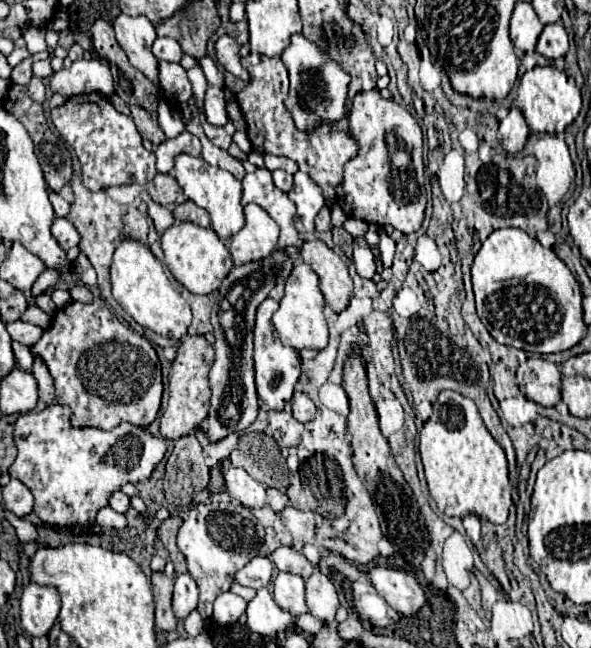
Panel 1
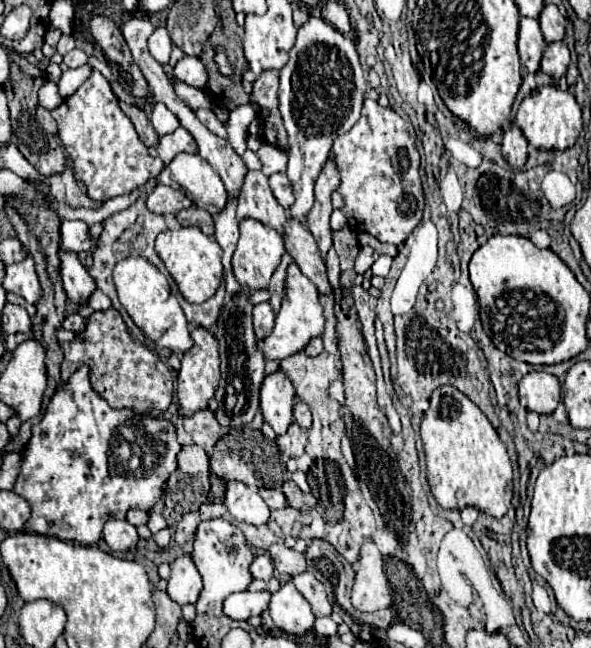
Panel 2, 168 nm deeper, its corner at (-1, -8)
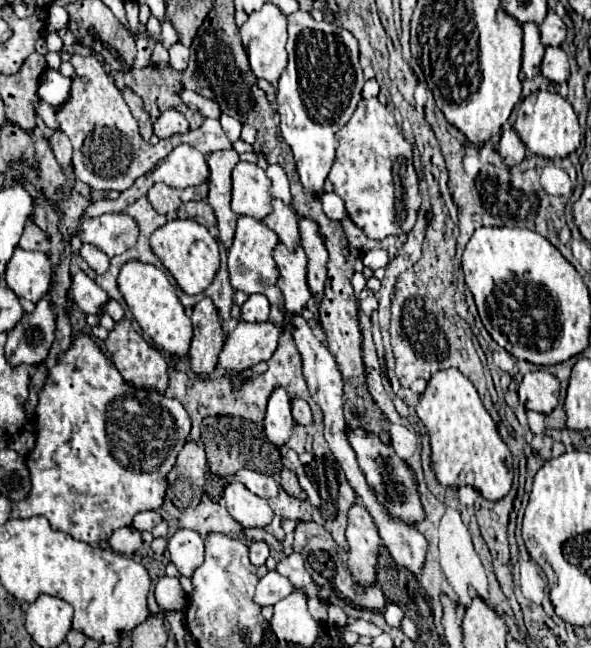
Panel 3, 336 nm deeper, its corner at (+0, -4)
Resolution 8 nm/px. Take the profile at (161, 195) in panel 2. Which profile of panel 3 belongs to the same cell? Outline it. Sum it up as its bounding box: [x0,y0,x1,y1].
[148,182,208,214]

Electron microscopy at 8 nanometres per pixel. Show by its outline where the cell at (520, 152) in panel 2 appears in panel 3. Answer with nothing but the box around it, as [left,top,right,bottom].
[498,128,526,166]

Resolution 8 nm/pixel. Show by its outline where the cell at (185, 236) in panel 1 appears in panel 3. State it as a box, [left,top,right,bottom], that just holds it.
[150,220,220,294]

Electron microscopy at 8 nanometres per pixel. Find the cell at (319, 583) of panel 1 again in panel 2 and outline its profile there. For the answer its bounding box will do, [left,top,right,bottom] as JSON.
[291,572,331,618]

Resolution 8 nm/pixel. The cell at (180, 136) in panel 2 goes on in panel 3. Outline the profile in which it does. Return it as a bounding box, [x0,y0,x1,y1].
[154,110,190,138]

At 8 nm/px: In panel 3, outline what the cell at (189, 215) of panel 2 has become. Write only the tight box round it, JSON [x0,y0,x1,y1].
[178,200,216,228]

